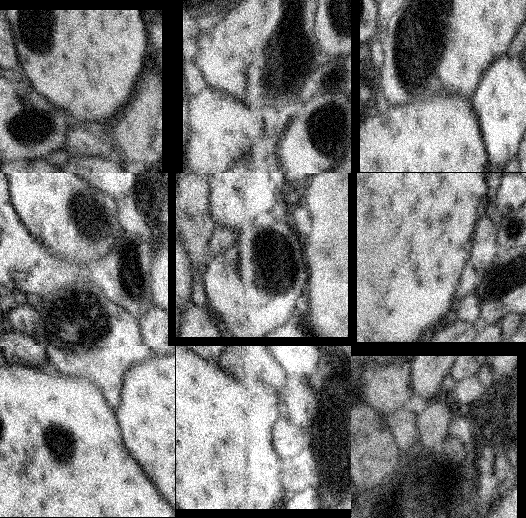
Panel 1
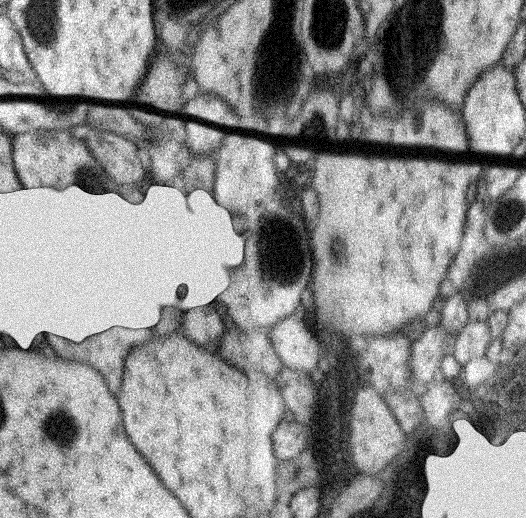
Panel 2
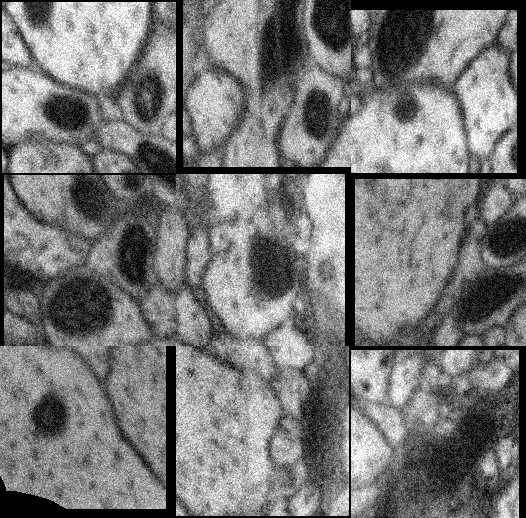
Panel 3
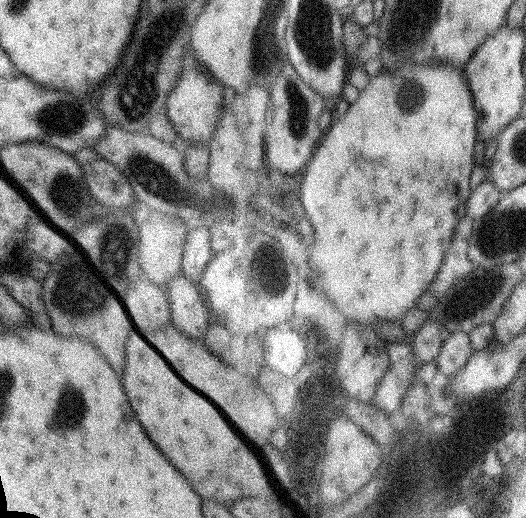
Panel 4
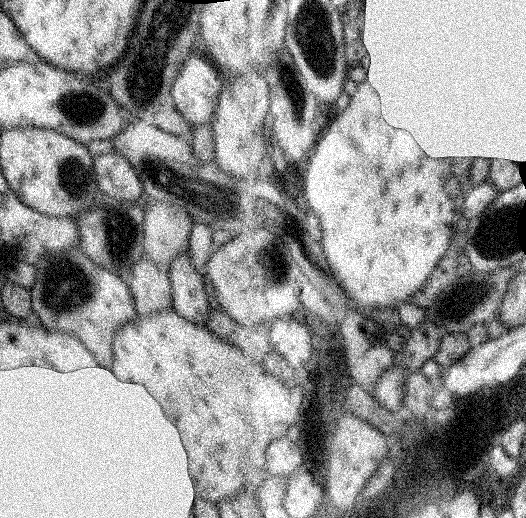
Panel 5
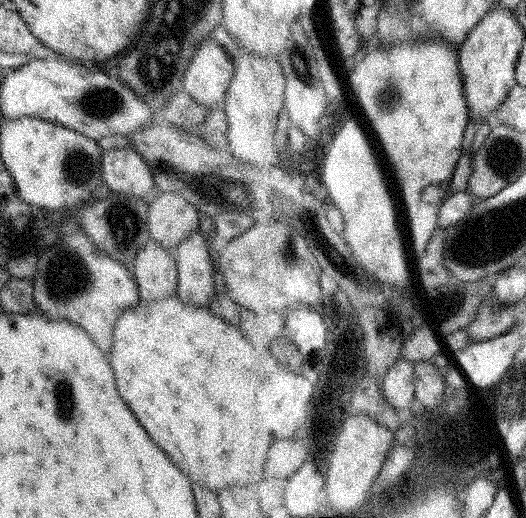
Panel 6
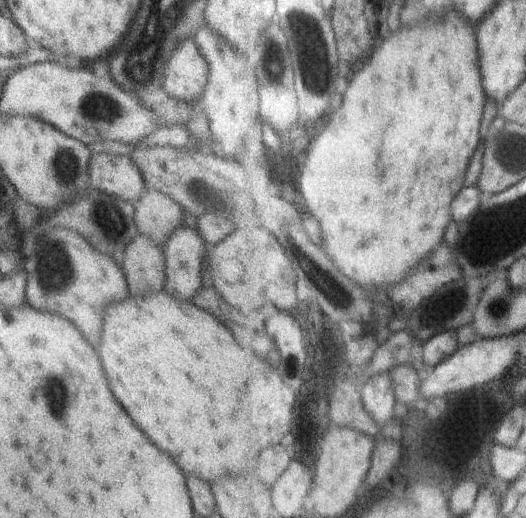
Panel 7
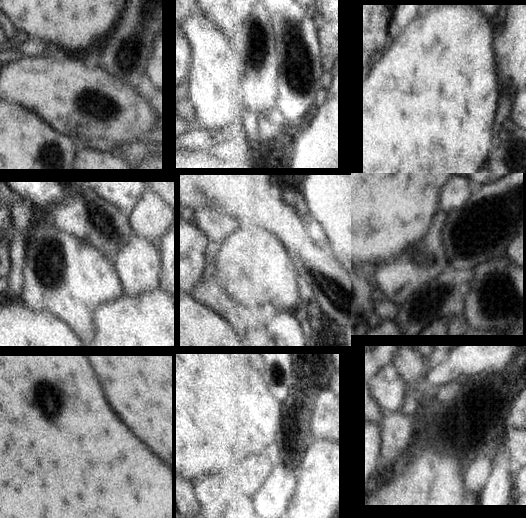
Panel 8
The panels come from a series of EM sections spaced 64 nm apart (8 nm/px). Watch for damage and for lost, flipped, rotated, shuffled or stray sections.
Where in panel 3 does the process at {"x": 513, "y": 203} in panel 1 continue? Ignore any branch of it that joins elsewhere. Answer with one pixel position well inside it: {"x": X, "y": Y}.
{"x": 500, "y": 202}

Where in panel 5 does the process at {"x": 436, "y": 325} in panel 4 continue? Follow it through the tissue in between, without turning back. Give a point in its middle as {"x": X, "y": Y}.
{"x": 425, "y": 342}

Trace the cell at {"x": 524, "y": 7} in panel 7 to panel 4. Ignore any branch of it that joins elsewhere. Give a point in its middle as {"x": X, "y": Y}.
{"x": 497, "y": 73}

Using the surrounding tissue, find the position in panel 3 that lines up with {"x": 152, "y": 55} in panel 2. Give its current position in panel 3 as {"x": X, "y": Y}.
{"x": 154, "y": 45}

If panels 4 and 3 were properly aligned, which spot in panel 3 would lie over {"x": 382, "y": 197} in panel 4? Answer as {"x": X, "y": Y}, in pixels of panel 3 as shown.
{"x": 391, "y": 199}

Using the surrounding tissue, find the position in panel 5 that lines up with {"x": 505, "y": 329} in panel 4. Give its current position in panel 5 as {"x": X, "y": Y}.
{"x": 508, "y": 327}

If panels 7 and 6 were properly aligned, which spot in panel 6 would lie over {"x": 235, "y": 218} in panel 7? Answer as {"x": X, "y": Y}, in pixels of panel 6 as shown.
{"x": 249, "y": 212}

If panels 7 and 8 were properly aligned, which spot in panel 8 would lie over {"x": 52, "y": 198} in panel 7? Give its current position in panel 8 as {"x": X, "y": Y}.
{"x": 50, "y": 206}

